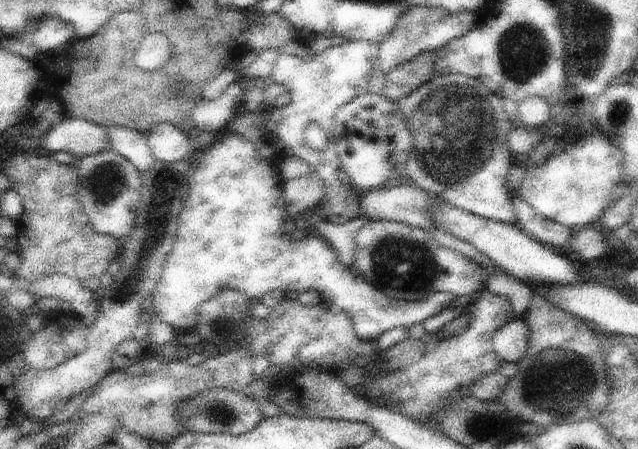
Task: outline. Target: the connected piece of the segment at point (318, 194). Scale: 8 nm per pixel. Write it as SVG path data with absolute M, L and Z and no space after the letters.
M316 172L285 182L283 192L286 209L291 214L310 212L318 207L326 191L326 184Z

